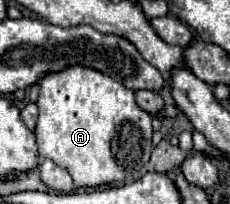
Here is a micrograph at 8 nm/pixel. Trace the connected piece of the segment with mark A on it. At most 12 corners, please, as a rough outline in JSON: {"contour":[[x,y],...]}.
{"contour":[[86,67],[40,79],[38,153],[76,187],[152,153],[134,91]]}

